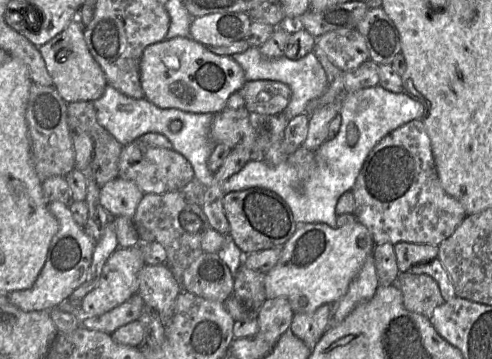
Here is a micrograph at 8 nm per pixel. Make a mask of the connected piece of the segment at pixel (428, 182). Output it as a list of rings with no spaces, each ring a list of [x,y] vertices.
[[[420,119],[395,129],[376,144],[367,156],[351,192],[355,199],[354,215],[367,227],[375,244],[409,242],[439,246],[454,233],[467,216],[460,202],[442,188],[431,141]]]

